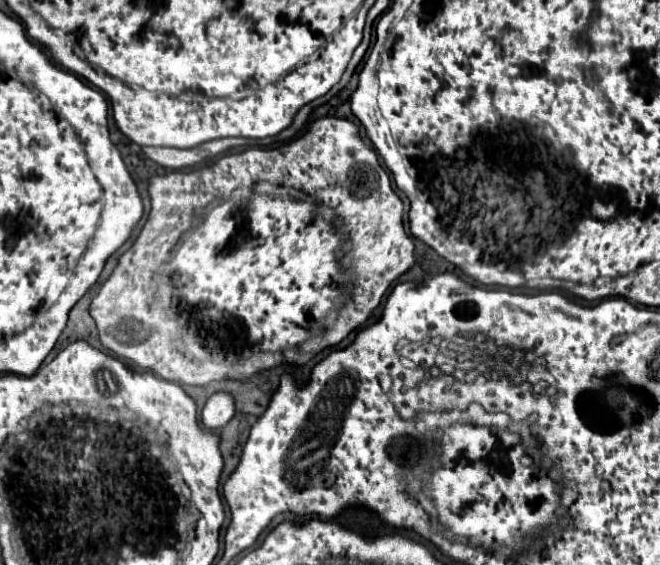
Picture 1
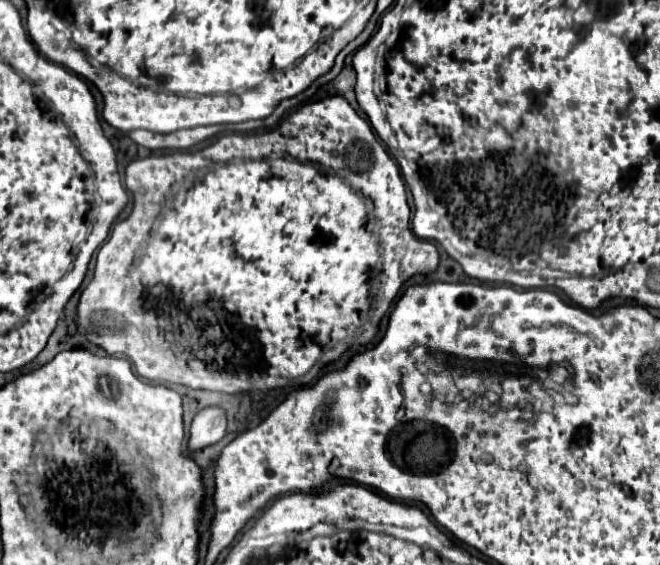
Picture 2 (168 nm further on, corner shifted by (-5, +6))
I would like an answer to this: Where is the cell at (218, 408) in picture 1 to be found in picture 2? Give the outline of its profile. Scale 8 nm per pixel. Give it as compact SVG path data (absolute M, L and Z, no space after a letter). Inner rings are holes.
M205 407L201 409L193 423L191 423L191 437L189 437L189 447L191 449L203 449L207 445L217 443L223 439L227 431L227 417L219 407Z

